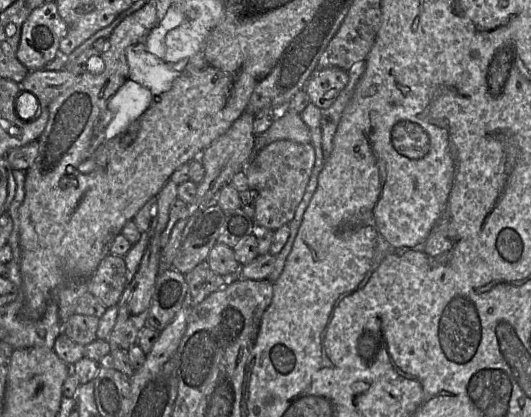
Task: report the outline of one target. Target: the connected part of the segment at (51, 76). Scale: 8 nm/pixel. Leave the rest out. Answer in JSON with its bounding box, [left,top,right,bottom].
[21,69,77,109]

